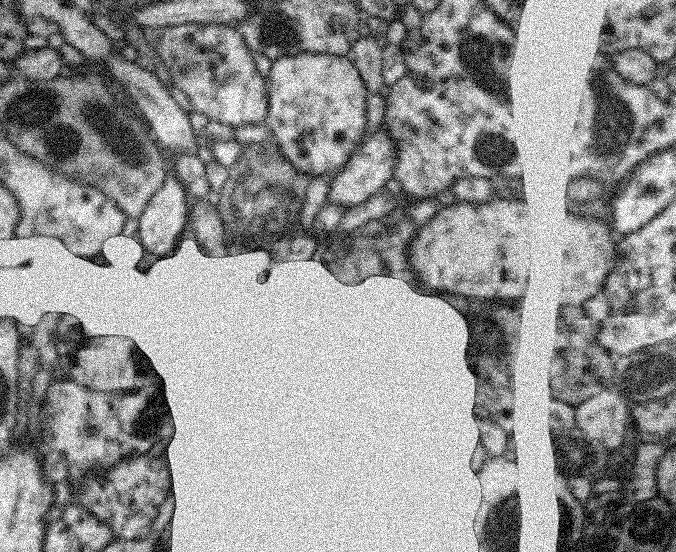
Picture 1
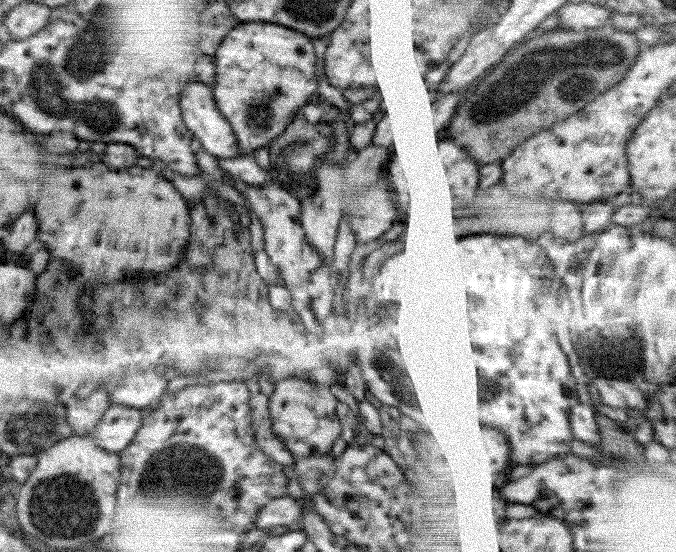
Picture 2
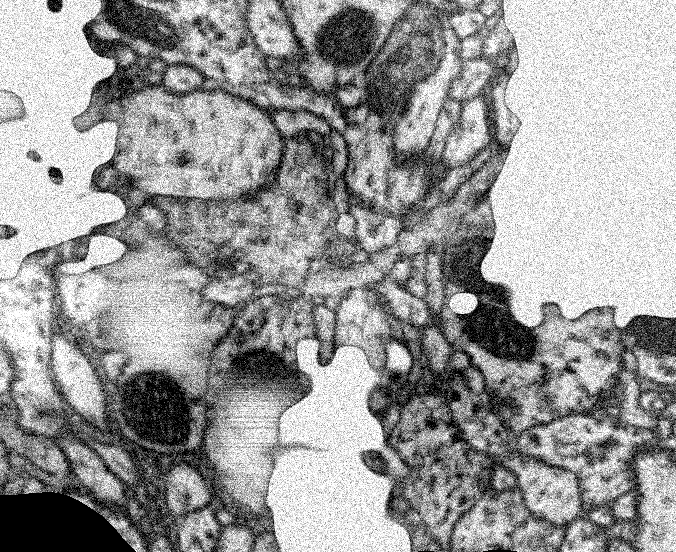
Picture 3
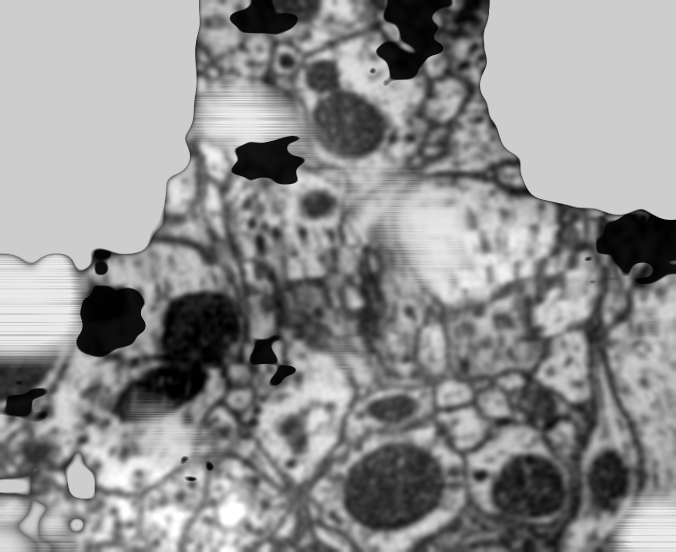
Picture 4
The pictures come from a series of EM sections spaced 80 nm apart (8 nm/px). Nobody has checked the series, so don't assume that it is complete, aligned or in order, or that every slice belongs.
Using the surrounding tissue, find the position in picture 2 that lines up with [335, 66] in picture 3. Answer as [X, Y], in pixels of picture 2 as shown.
[246, 143]

